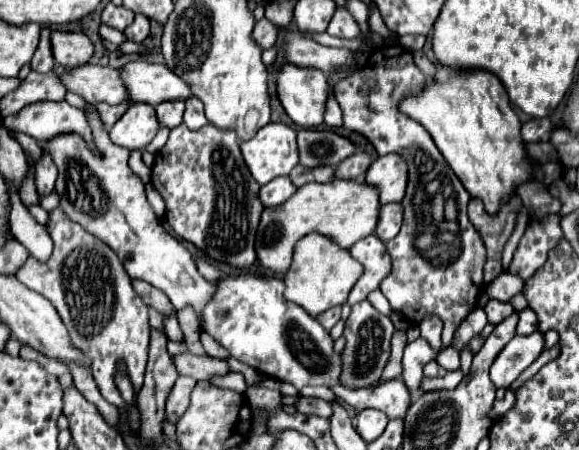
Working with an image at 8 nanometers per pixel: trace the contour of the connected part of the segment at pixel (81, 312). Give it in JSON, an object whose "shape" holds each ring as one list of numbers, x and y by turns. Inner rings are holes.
{"shape":[[56,207,50,211,46,221,46,231,54,241,54,251,46,263,40,263,32,255,16,271,16,279,28,289,42,293,60,313,74,345,78,345,92,361,92,377,106,401,124,409,124,401,114,385,116,361,124,359,128,367,130,381,138,391,144,379,144,369,148,361,148,307,132,289,132,279,126,273,118,255,106,247,98,237,88,233,82,225,68,219,66,213],[102,261,102,273,100,273]]}

